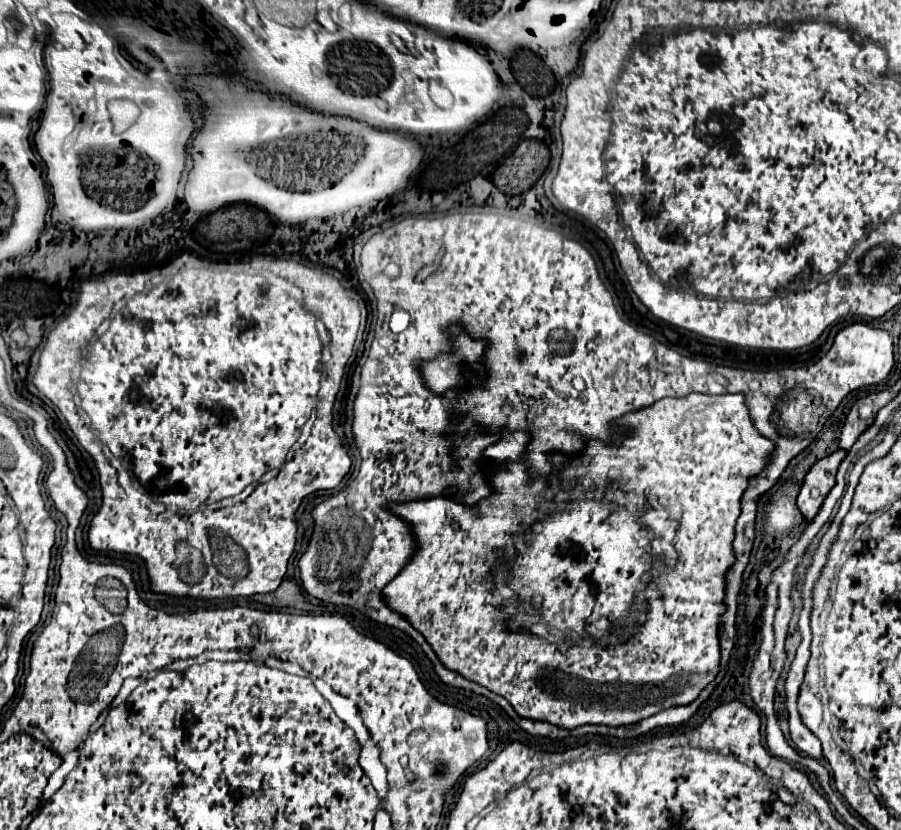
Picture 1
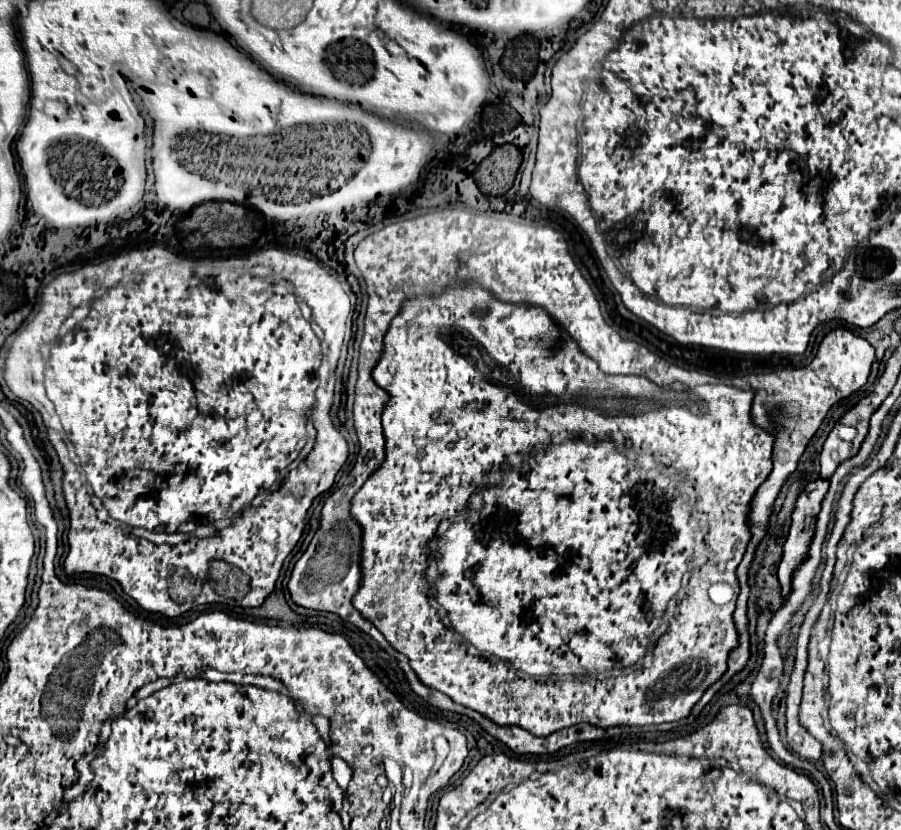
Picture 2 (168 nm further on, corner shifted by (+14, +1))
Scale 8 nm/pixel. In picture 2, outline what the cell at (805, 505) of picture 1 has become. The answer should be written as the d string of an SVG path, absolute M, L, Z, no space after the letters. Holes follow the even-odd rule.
M817 479L815 483L809 483L807 489L797 499L797 505L795 505L795 511L793 511L793 523L791 523L789 537L787 537L785 547L783 547L783 559L781 559L781 565L779 565L779 583L781 583L781 597L783 597L783 601L785 601L785 593L789 593L789 589L791 589L789 581L793 579L793 573L797 571L797 565L801 565L801 561L805 561L805 549L809 549L809 541L813 539L817 513L821 511L821 501L823 501L827 489L829 489L829 481Z

